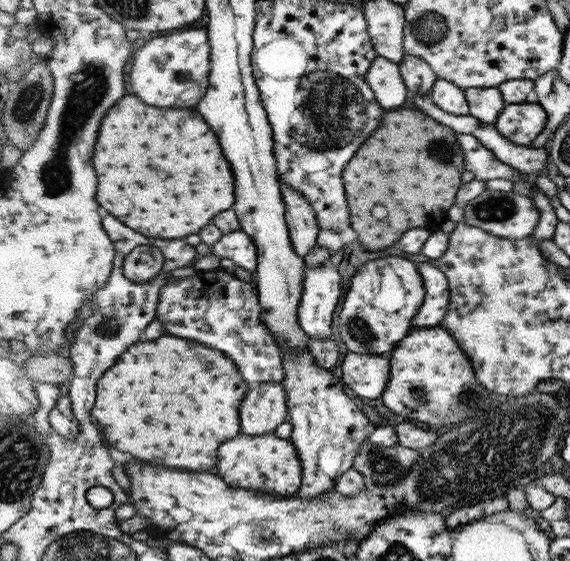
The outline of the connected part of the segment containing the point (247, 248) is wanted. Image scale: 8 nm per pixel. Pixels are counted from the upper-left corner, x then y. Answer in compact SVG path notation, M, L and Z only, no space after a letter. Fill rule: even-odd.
M240 230L224 234L213 248L214 254L234 261L240 269L251 273L258 269L258 248L247 232Z

